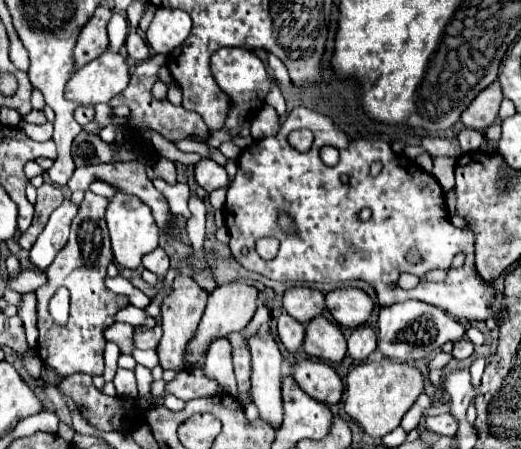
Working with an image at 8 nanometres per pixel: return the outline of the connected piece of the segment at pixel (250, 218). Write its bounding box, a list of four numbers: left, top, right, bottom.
[223,106,505,320]

